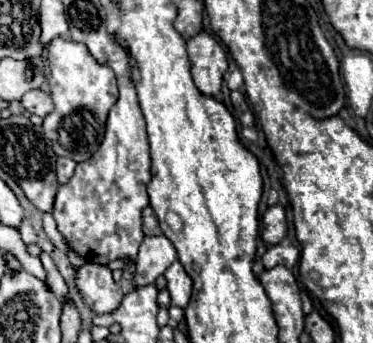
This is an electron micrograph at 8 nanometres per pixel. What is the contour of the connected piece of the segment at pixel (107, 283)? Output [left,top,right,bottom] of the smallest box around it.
[74,262,124,314]

